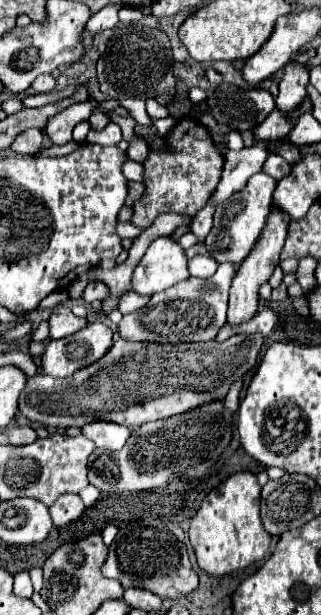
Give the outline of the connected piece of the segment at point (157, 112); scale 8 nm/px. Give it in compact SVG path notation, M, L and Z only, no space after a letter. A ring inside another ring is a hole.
M154 99L146 101L146 111L148 111L148 115L152 119L164 119L164 117L168 117L168 109L162 107L162 105L158 105L158 103L154 103Z

